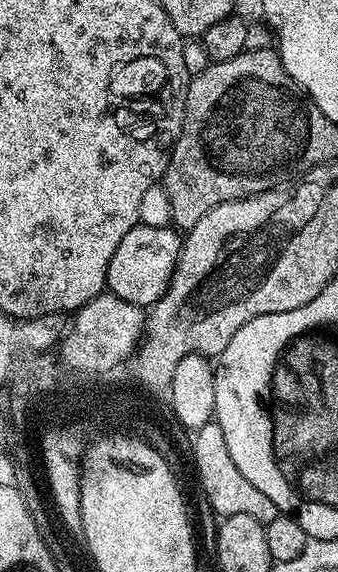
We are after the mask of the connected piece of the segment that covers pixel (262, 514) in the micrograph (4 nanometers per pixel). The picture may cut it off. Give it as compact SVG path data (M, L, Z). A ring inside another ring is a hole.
M216 422L205 424L197 429L194 436L194 468L198 471L198 480L202 483L202 492L210 503L210 508L218 512L219 517L231 516L232 514L248 514L266 525L272 522L272 518L280 515L277 506L268 498L268 494L260 494L244 474L232 462L232 454L228 454L228 442L224 442L224 430Z

